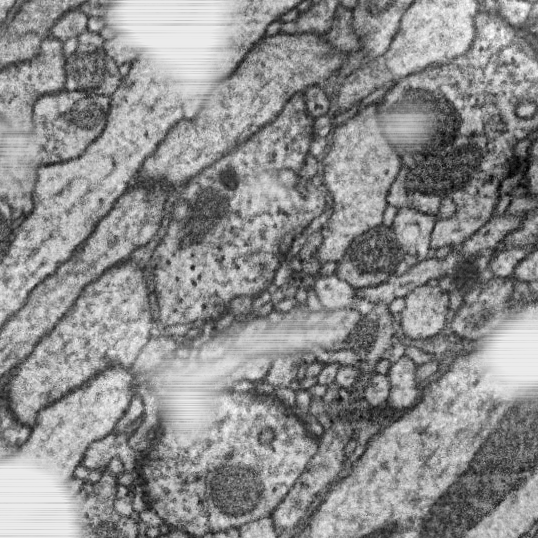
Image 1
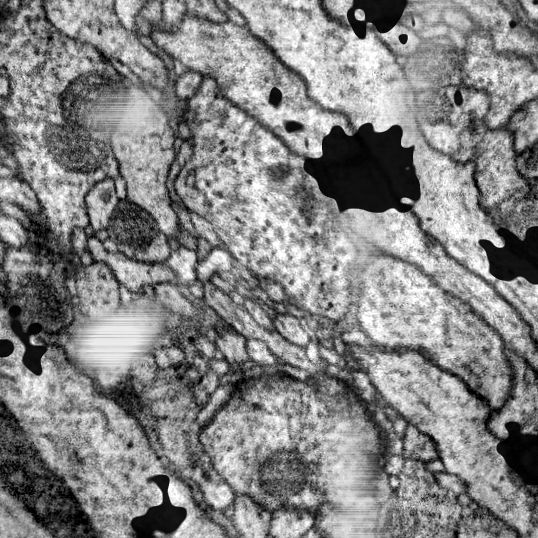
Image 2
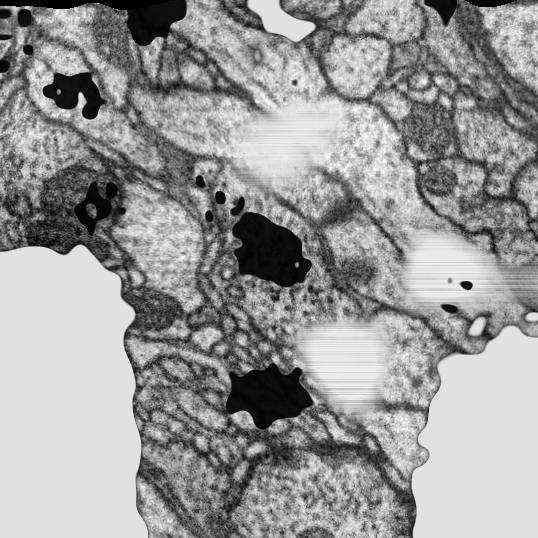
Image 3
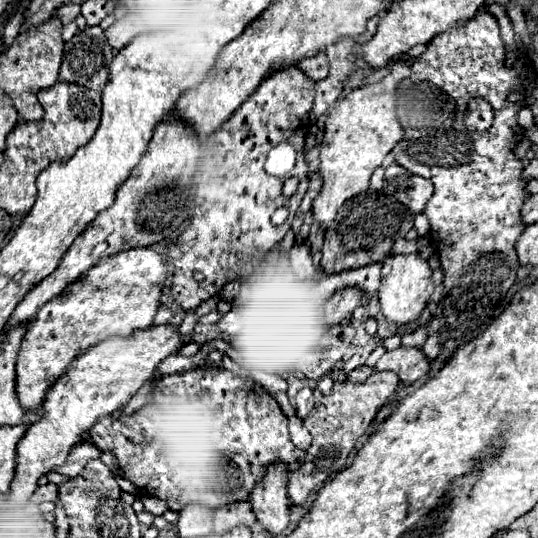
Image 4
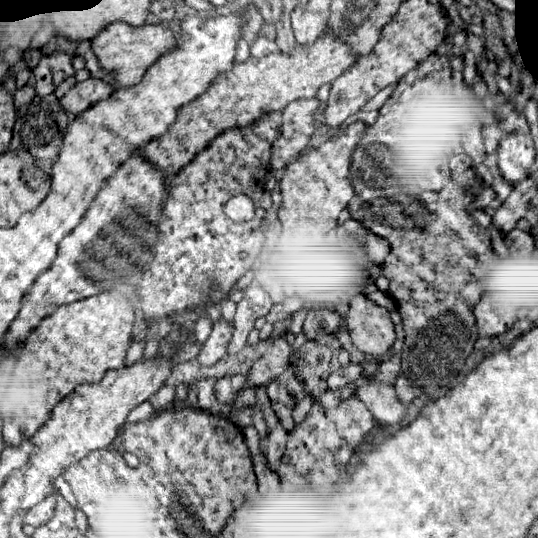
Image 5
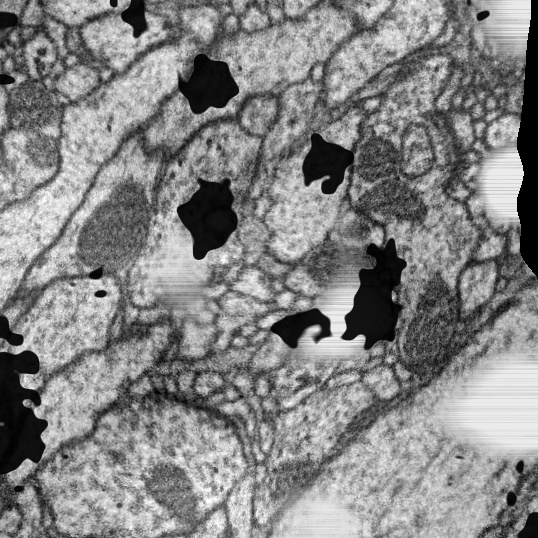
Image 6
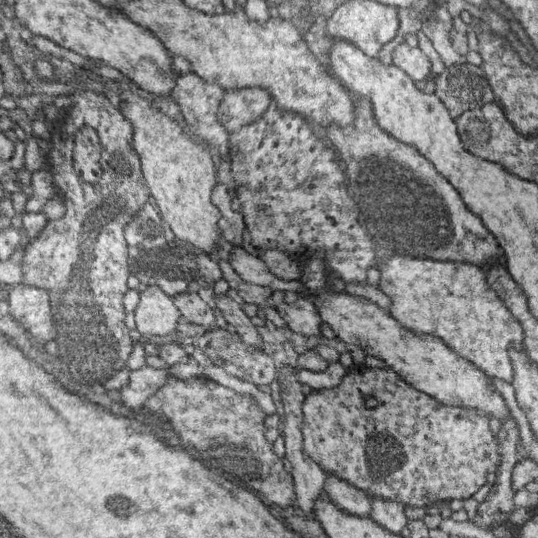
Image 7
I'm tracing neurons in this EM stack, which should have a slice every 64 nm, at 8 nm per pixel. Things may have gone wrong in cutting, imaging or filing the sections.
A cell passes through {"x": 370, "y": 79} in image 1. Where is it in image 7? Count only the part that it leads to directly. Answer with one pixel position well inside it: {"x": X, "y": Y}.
{"x": 61, "y": 12}

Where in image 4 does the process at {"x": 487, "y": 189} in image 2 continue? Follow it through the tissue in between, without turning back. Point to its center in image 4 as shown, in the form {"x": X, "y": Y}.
{"x": 70, "y": 115}

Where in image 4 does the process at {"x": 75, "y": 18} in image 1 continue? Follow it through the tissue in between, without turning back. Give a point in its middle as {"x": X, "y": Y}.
{"x": 66, "y": 13}

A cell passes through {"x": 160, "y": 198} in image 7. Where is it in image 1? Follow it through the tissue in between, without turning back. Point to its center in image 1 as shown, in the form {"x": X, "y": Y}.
{"x": 357, "y": 171}

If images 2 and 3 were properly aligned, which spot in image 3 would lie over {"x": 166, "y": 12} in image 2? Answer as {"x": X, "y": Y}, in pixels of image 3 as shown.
{"x": 162, "y": 92}

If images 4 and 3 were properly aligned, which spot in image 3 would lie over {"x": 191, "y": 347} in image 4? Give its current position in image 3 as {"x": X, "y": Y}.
{"x": 339, "y": 419}

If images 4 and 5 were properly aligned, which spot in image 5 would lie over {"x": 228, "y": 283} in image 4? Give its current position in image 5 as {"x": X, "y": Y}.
{"x": 197, "y": 315}

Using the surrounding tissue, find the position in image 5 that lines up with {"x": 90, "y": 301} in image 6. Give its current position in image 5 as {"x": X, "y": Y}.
{"x": 100, "y": 320}

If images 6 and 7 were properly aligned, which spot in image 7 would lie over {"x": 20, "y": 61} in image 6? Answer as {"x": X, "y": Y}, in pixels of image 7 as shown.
{"x": 461, "y": 36}

